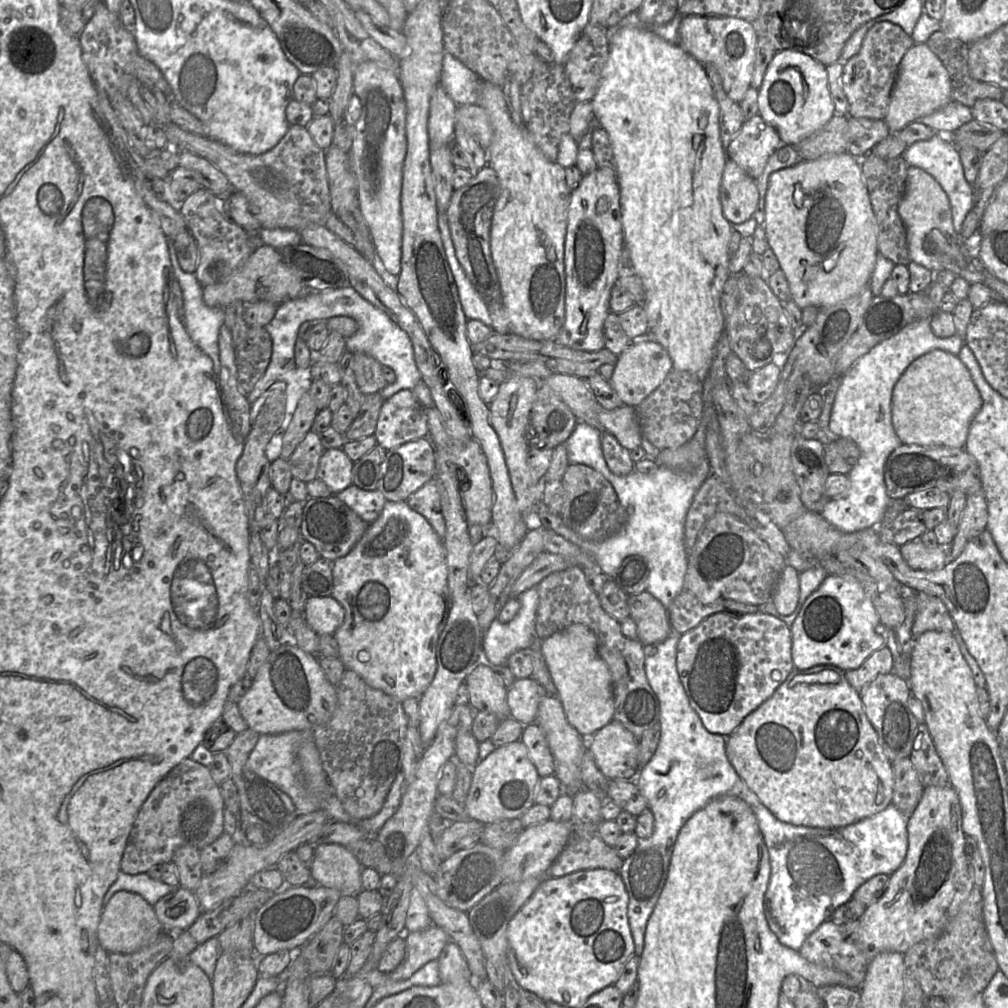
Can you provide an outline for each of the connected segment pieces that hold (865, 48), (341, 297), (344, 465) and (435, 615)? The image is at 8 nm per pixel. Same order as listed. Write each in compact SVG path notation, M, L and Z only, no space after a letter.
M892 22L877 23L869 30L860 52L844 64L842 86L849 104L849 117L885 119L899 65L906 52L915 44L912 35Z
M352 286L322 292L311 292L296 299L278 305L273 319L265 326L271 336L273 351L271 361L264 375L247 395L250 404L254 403L272 384L283 380L283 376L297 368L295 364L295 345L300 326L308 320L328 320L336 316L354 318L359 329L356 334L347 338L346 350L351 353L364 353L378 360L382 365L394 370L396 380L380 391L387 400L401 390L413 390L422 381L417 367L414 348L408 334L395 323L385 312L364 299Z
M342 448L326 449L319 462L317 478L338 494L353 484L354 462Z
M387 501L379 517L369 524L365 533L351 551L346 556L333 562L332 574L333 591L331 596L343 606L345 611L344 622L334 633L334 638L339 646L339 658L346 669L356 672L369 686L382 690L398 702L402 703L407 698L419 699L435 676L437 670L437 643L452 606L443 540L437 535L425 517L414 511L406 501Z

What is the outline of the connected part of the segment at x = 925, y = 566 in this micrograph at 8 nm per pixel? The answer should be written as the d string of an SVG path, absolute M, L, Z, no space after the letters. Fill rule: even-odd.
M921 539L912 540L900 547L900 552L913 570L936 571L948 564L947 548L925 546Z

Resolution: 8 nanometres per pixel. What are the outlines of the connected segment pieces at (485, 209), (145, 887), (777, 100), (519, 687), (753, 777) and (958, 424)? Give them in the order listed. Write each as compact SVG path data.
M487 164L474 172L474 176L467 185L453 191L446 210L457 259L486 303L501 303L502 301L500 282L490 249L490 228L499 195L498 176L495 170Z
M120 870L116 881L108 889L103 899L105 906L111 897L118 891L129 891L139 894L151 906L154 906L162 897L175 889L163 881L152 879L147 872L129 875Z
M798 51L776 52L759 88L759 115L774 127L783 144L795 146L823 128L836 114L826 66Z
M532 677L516 679L507 691L509 717L522 725L536 721L542 689Z
M819 665L807 670L794 669L774 694L750 713L726 740L727 757L747 786L760 801L780 821L794 826L836 829L851 825L871 817L892 804L894 791L894 772L891 761L884 754L878 735L865 713L861 696L845 675L846 671L833 665Z
M941 349L932 350L917 359L915 359L904 371L897 381L892 393L892 424L902 444L918 444L921 446L948 446L952 448L964 448L968 439L970 426L975 416L978 414L982 406L981 395L973 382L971 374L965 364L955 356L947 351Z

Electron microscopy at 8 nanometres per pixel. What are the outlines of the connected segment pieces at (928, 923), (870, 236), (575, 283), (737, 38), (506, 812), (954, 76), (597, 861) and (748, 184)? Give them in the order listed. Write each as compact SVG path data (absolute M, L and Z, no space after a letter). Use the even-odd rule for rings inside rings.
M951 785L928 786L907 822L908 849L902 865L890 876L883 896L868 906L858 919L859 928L855 943L868 961L881 952L893 951L904 954L918 942L940 935L957 915L961 904L975 887L965 853L965 833L962 830L960 800Z
M848 152L823 156L816 160L802 161L795 166L775 171L769 179L766 194L765 224L767 240L770 249L778 258L780 269L785 273L791 292L791 300L802 310L808 306L818 308L835 305L858 294L870 282L876 265L877 248L877 222L873 213L869 193L862 176L861 159L855 158Z
M598 167L592 173L584 175L580 185L571 192L564 242L565 319L559 334L554 339L557 344L586 352L596 352L604 348L604 322L611 313L610 296L619 278L618 263L623 246L620 189L616 174L609 168Z
M683 16L680 27L680 46L702 65L715 68L726 94L739 103L751 86L758 34L752 23L725 16Z
M521 740L496 747L472 769L472 782L464 809L467 815L483 824L520 818L534 803L540 776Z
M941 30L934 32L926 43L949 73L952 101L972 108L980 99L1002 100L1002 88L972 78L969 70L970 44L950 38Z
M583 788L573 795L572 829L568 840L558 857L549 869L549 876L561 877L572 872L595 868L619 871L623 860L615 849L607 845L601 838L598 826L603 821L601 807L603 801L591 790Z
M731 159L726 160L720 201L724 216L731 224L748 221L758 207L759 190L756 180Z

